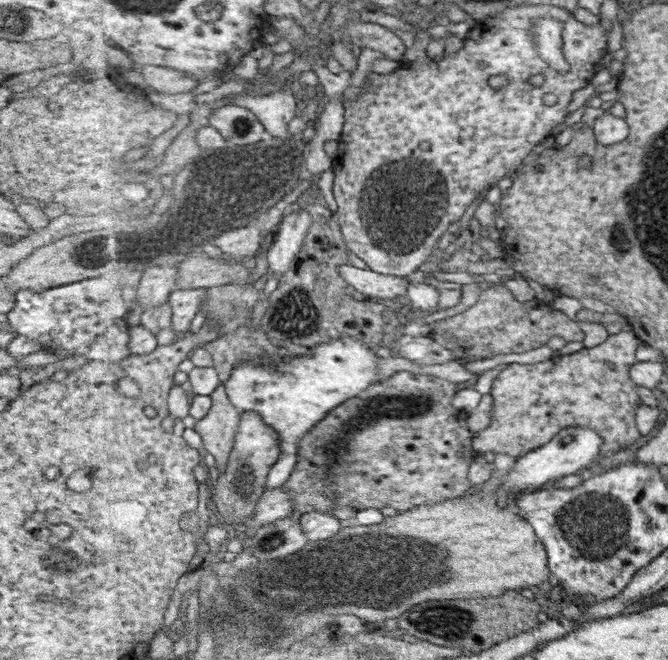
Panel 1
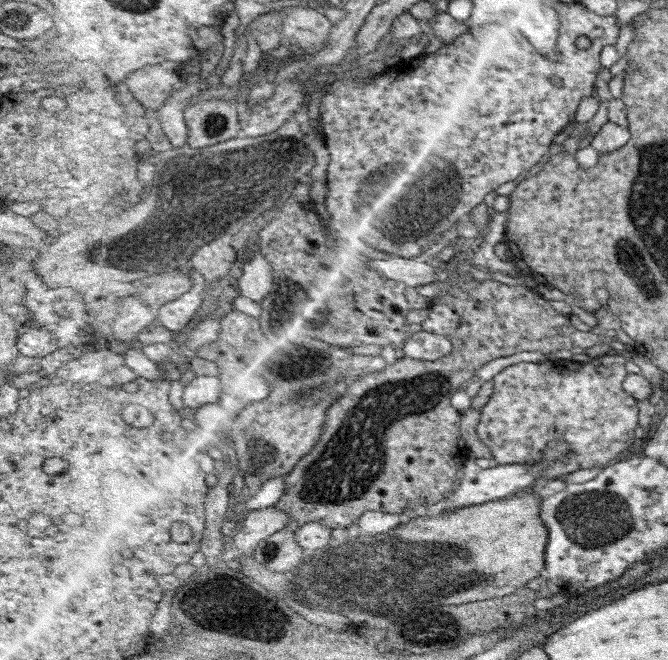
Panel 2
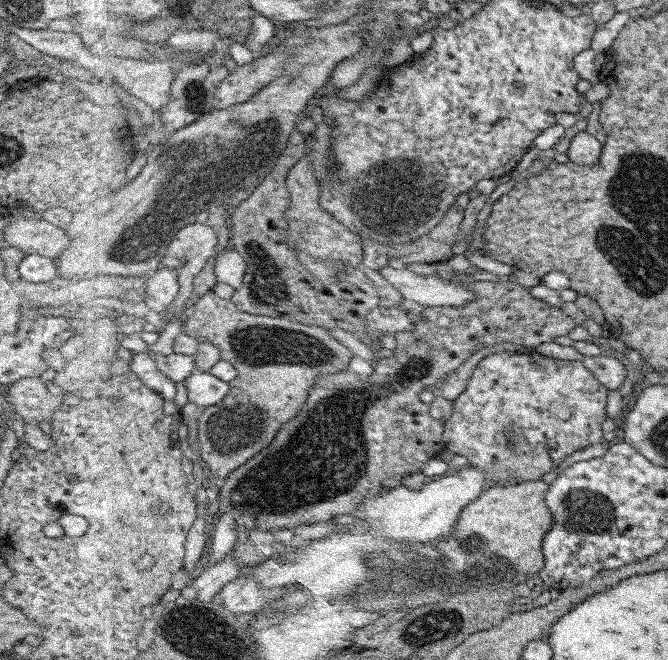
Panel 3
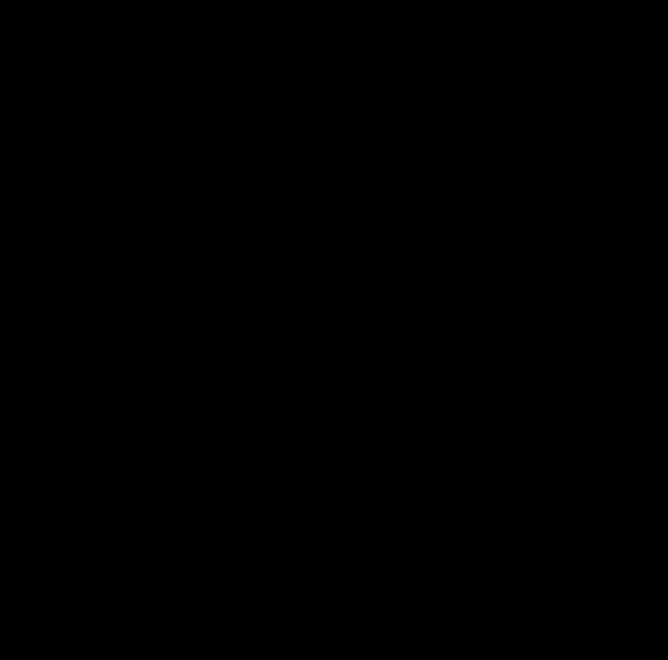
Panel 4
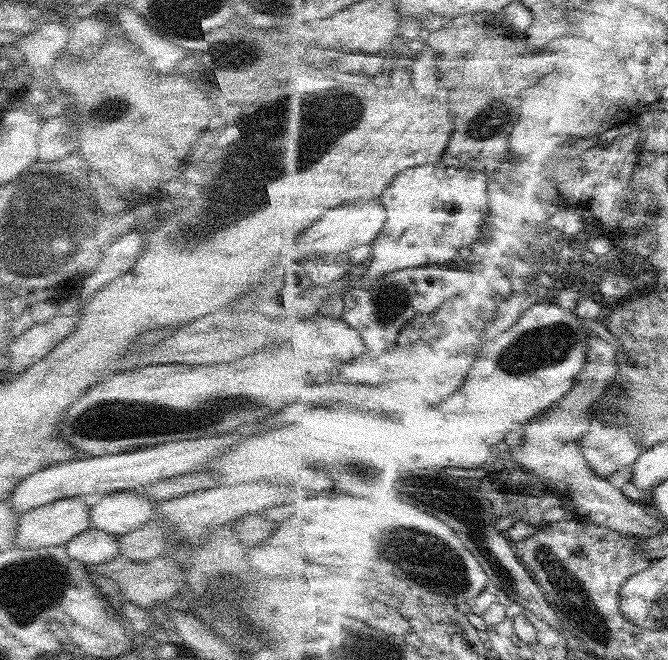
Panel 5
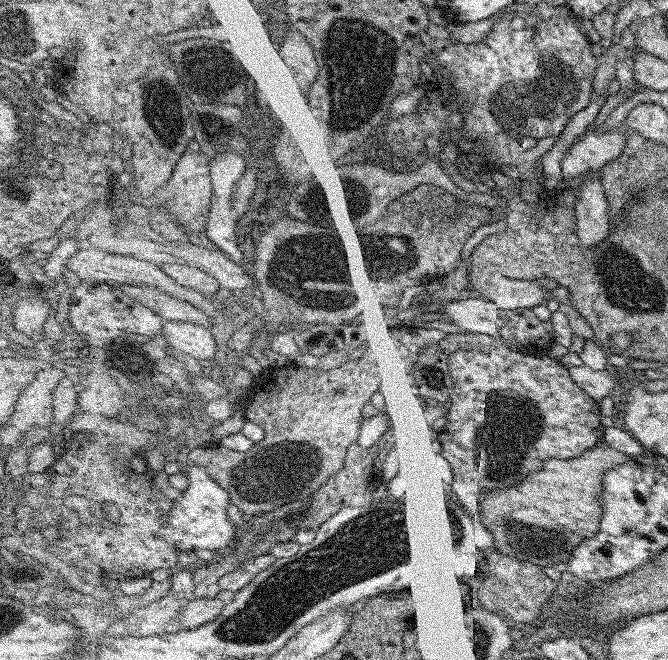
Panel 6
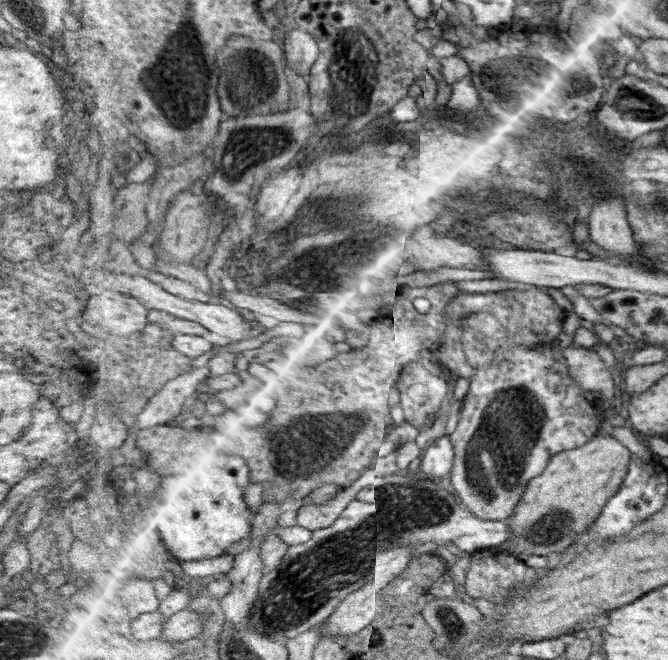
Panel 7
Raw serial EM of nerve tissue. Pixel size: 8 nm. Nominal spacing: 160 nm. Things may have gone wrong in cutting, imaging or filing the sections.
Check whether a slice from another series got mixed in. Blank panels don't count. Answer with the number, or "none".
5

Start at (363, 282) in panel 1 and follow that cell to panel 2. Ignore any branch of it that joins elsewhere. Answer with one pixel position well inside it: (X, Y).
(416, 273)

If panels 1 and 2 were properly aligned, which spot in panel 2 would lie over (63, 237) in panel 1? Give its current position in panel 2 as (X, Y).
(53, 240)

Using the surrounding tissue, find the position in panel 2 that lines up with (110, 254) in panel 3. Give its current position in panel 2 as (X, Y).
(119, 262)

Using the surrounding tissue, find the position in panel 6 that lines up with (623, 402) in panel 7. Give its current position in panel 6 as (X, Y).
(618, 417)

